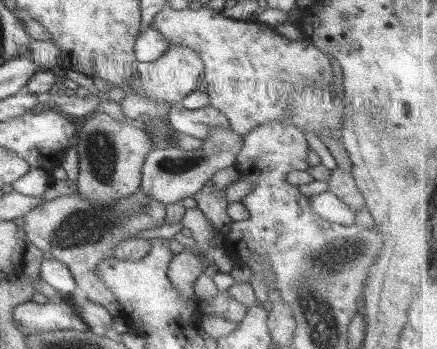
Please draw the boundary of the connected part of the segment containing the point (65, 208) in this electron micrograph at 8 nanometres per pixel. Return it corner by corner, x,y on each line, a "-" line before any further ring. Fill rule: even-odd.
138,191
113,205
91,205
78,193
64,195
26,213
22,229
28,243
33,243
42,252
49,251
52,257
63,263
75,279
76,286
85,291
91,302
105,307
114,317
121,316
121,307
114,294
97,276
97,267
104,259
113,258
112,249
120,242
143,229
164,225
165,205

